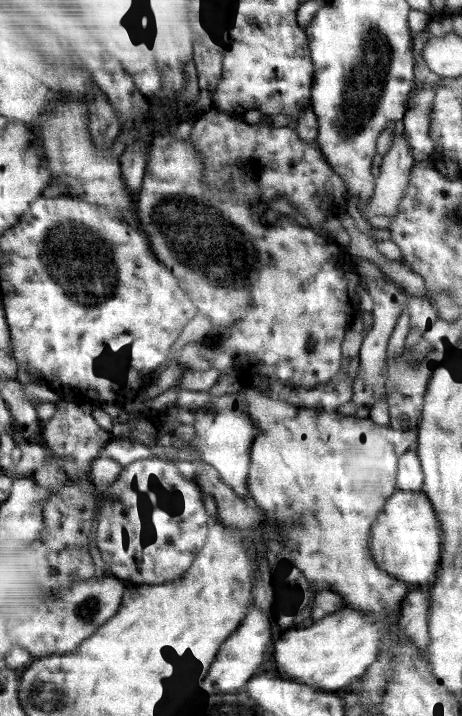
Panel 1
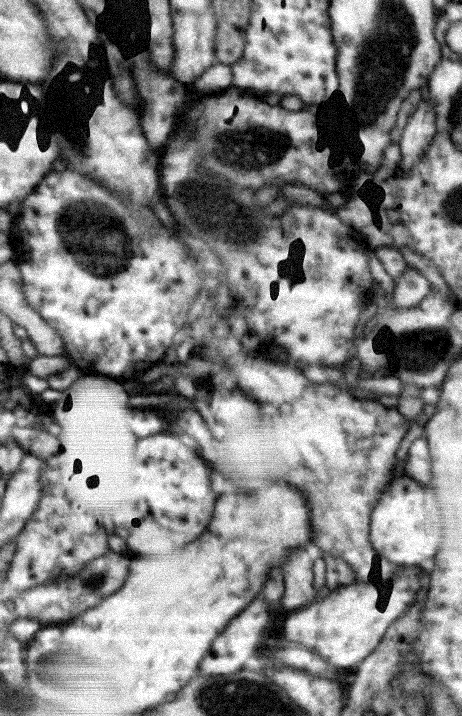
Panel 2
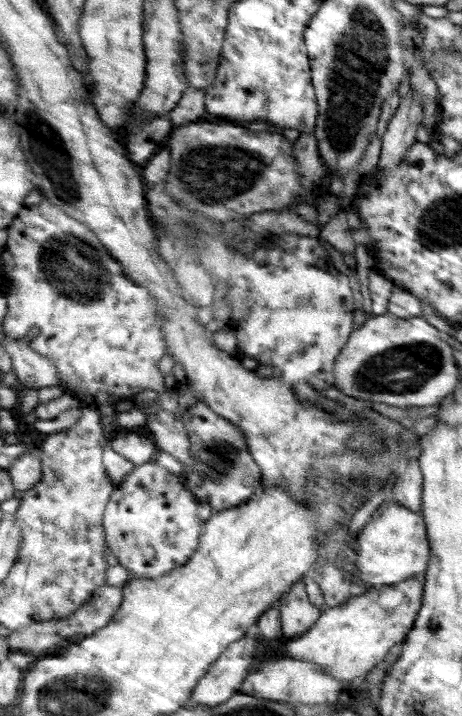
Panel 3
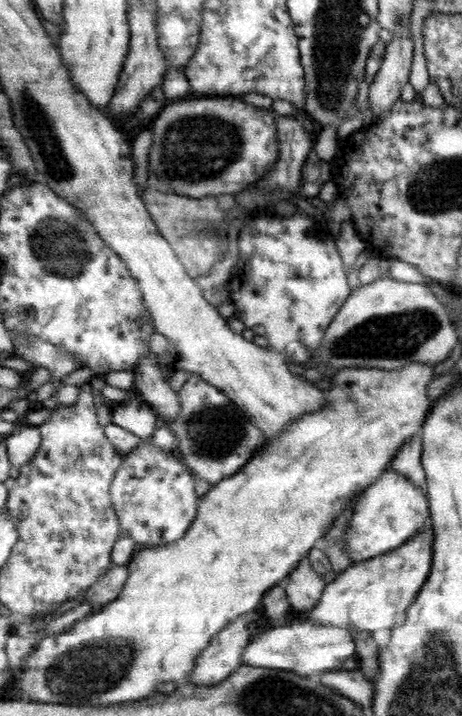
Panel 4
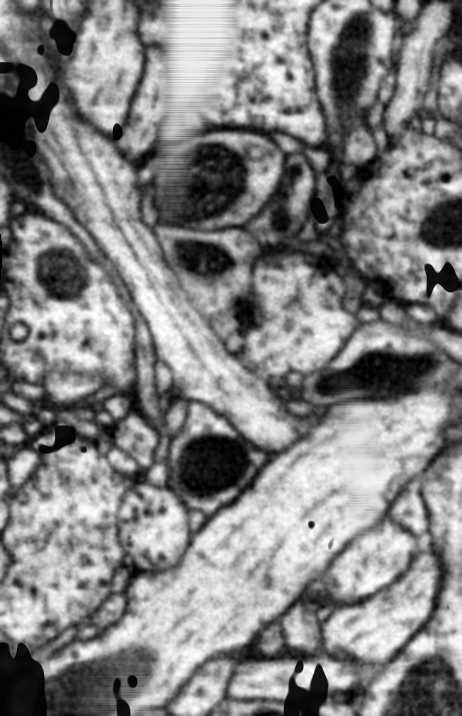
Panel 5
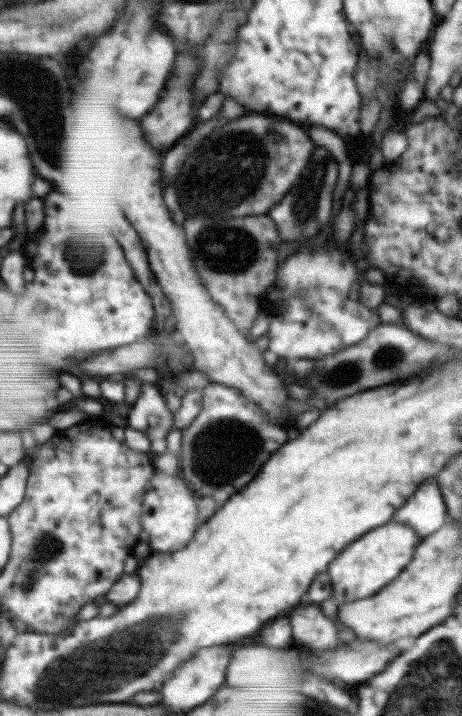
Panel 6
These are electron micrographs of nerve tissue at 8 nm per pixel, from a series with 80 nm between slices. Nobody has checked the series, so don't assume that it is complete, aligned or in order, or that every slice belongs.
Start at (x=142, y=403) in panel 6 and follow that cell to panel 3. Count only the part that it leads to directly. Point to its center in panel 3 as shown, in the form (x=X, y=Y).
(x=139, y=447)

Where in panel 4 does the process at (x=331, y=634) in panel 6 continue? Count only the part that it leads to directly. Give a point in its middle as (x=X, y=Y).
(x=305, y=588)

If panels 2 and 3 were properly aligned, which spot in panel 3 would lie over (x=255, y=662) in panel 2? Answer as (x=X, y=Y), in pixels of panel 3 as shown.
(x=252, y=685)

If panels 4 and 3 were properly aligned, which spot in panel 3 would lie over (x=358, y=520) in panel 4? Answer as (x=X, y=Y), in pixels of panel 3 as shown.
(x=355, y=554)

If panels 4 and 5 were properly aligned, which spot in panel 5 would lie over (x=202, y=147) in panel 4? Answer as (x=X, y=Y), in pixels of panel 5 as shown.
(x=213, y=176)

